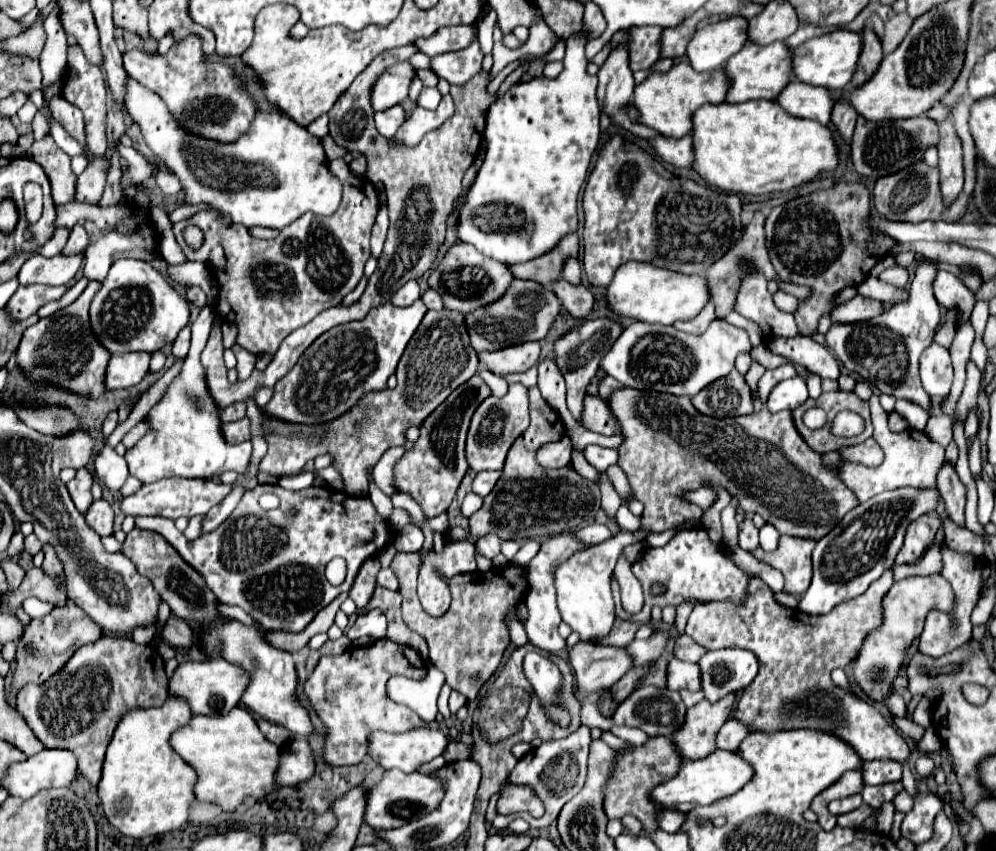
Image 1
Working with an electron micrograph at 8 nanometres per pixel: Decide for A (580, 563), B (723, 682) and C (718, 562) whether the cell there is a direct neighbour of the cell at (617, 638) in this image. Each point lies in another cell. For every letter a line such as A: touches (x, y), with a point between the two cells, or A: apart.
A: touches (606, 633)
B: apart
C: touches (629, 620)

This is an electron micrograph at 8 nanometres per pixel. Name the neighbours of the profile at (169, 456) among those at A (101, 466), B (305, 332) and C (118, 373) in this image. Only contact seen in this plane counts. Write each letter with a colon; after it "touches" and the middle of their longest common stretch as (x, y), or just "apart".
A: touches (127, 466)
B: touches (208, 389)
C: apart

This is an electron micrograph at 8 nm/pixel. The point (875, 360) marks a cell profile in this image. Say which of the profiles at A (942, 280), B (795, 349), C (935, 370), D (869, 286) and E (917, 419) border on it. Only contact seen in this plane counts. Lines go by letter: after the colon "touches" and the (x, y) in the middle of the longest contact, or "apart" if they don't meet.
A: touches (932, 292)
B: touches (834, 356)
C: touches (919, 371)
D: touches (904, 301)
E: touches (915, 402)

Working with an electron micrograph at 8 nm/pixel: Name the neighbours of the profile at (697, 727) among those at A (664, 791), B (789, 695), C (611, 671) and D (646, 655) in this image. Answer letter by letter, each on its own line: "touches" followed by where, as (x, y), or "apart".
A: touches (700, 758)
B: touches (733, 705)
C: apart
D: apart

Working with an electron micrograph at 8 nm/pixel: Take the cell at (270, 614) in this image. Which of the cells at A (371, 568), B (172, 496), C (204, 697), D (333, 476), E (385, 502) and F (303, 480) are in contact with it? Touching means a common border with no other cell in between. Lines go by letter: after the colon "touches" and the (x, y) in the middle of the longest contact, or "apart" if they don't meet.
A: touches (359, 568)
B: touches (156, 516)
C: apart
D: touches (334, 489)
E: touches (377, 510)
F: touches (293, 490)

